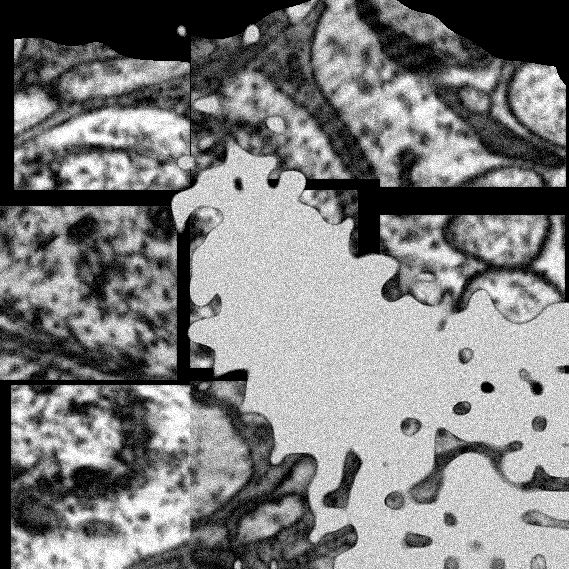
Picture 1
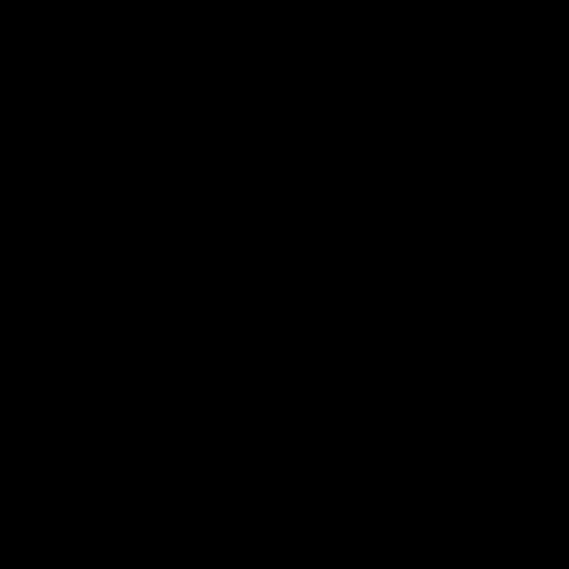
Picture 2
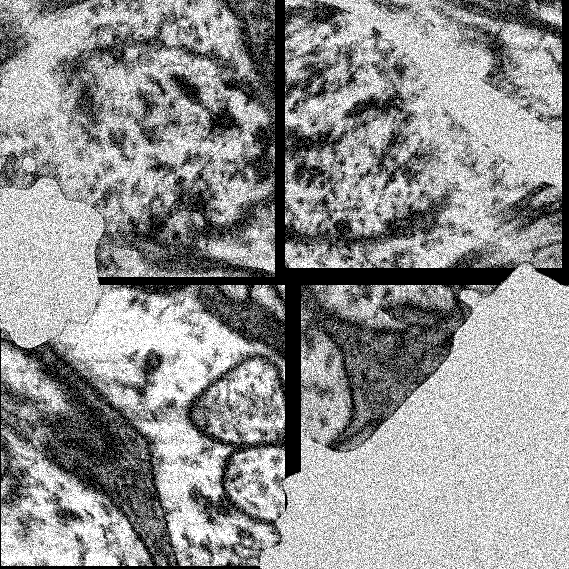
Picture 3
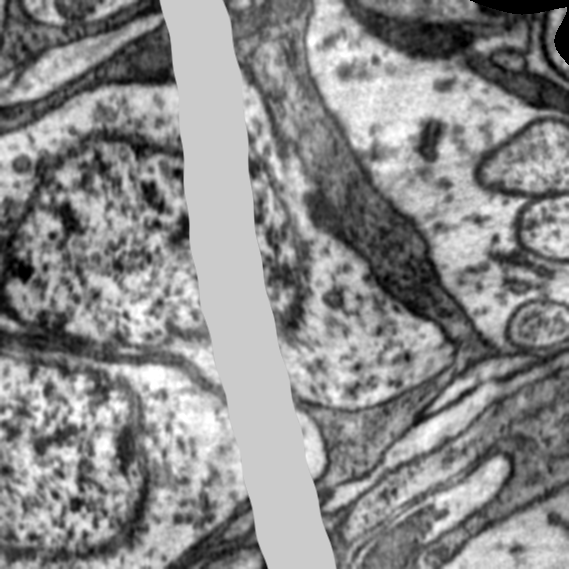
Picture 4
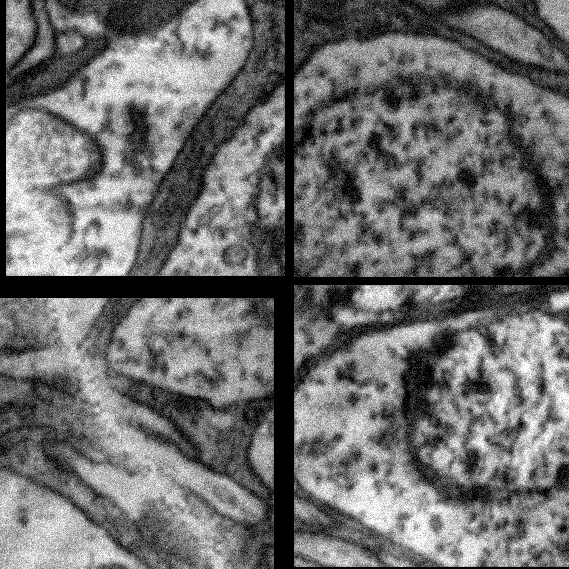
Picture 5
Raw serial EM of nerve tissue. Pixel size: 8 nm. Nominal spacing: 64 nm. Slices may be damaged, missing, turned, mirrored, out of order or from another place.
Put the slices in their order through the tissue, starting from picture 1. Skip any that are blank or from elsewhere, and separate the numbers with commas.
1, 5, 4, 3

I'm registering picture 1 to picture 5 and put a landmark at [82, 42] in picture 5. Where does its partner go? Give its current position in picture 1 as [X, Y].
[471, 102]

